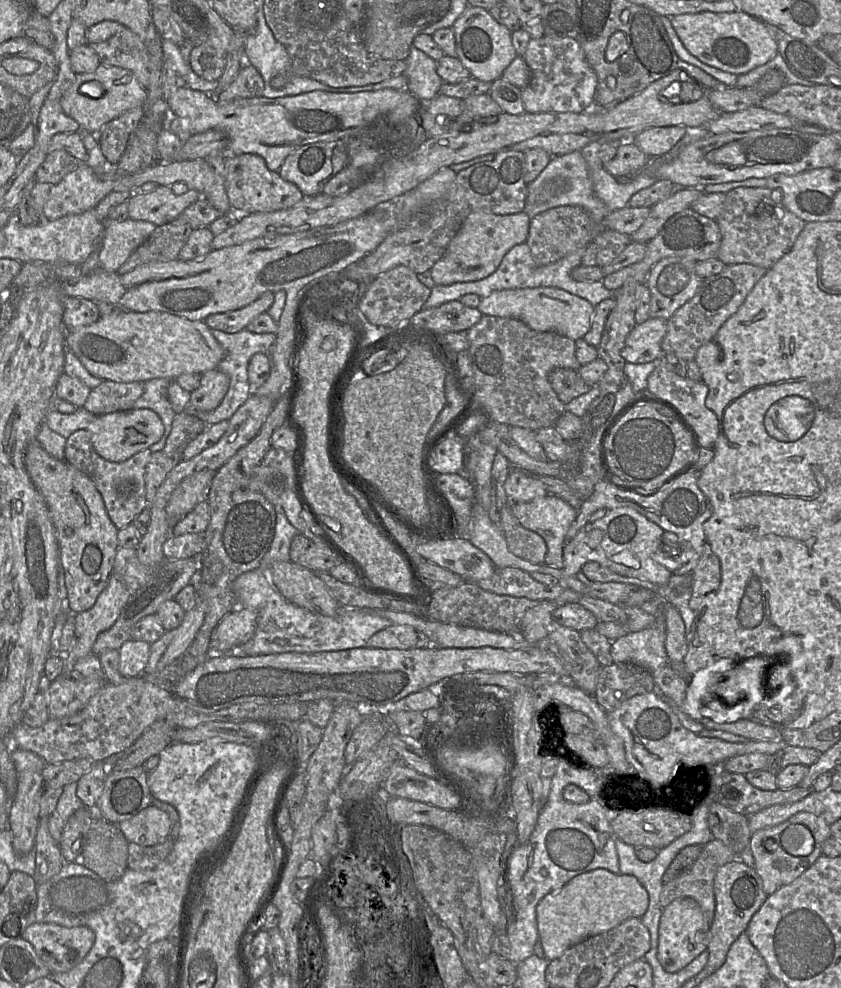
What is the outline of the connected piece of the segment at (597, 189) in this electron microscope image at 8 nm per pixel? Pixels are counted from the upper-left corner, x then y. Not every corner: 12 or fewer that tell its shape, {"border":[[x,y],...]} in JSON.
{"border":[[604,141],[581,153],[593,189],[609,212],[623,209],[658,179],[641,170],[619,183],[600,159]]}

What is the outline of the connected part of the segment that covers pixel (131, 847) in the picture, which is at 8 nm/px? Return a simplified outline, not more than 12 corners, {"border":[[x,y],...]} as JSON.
{"border":[[155,798],[151,804],[168,814],[172,828],[162,843],[128,842],[127,867],[156,868],[168,857],[180,821],[172,805]]}

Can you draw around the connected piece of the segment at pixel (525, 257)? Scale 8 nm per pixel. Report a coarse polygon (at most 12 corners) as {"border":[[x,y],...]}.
{"border":[[526,242],[486,278],[435,285],[424,305],[503,289],[555,287],[593,306],[613,298],[602,281],[571,271],[586,247],[538,267]]}

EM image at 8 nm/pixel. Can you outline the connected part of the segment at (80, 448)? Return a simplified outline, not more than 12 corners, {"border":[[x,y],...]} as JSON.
{"border":[[87,429],[65,461],[87,475],[119,530],[148,507],[151,445],[123,462],[99,456]]}

